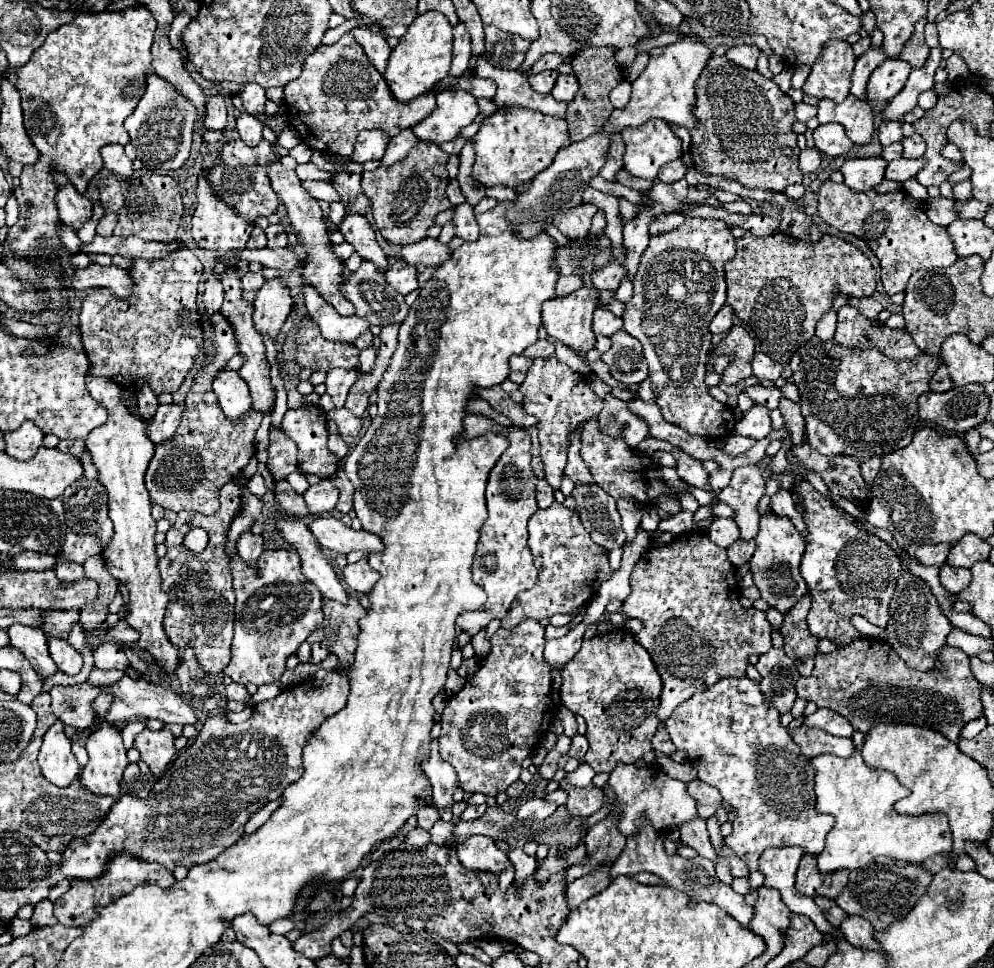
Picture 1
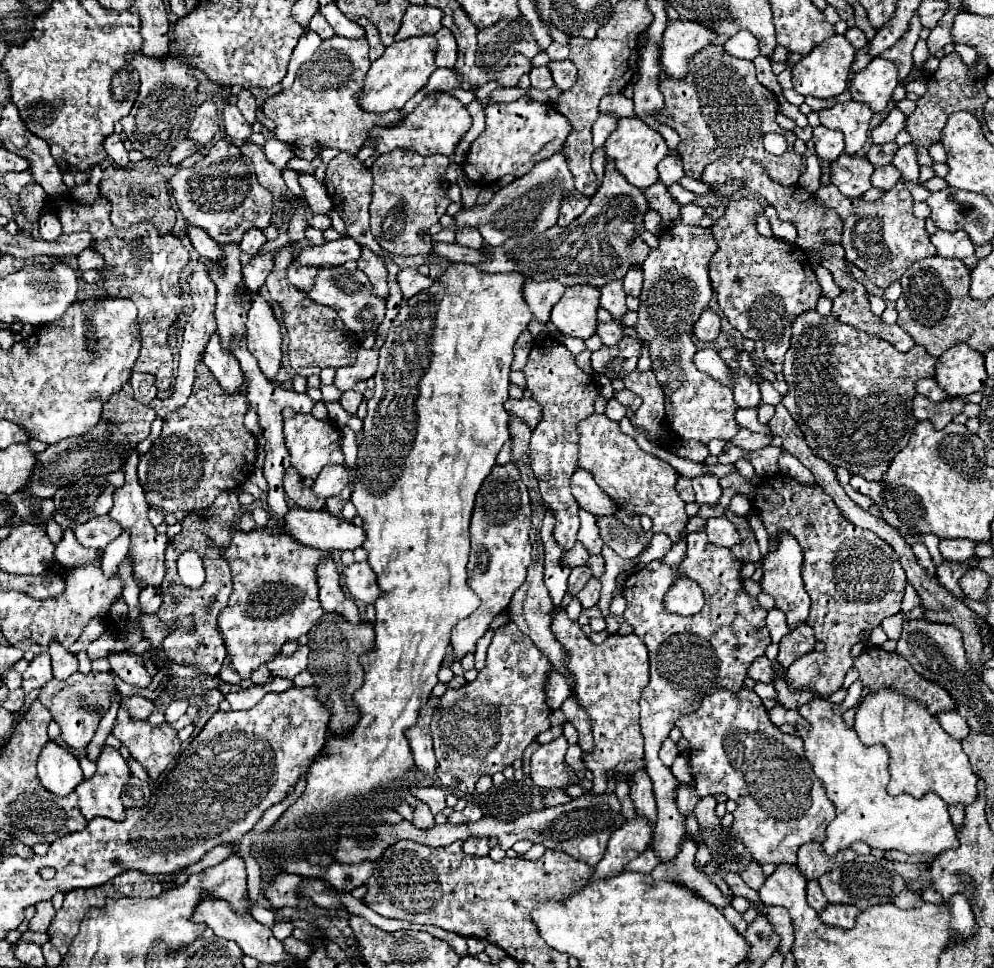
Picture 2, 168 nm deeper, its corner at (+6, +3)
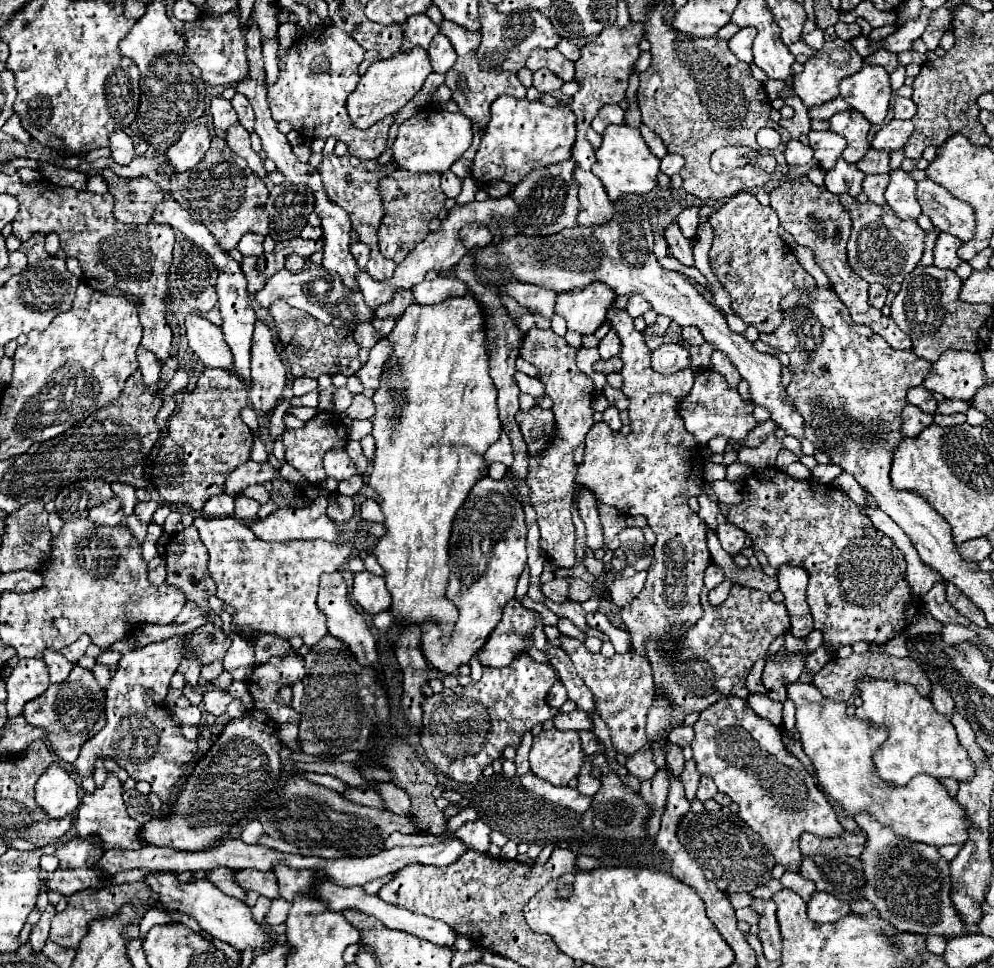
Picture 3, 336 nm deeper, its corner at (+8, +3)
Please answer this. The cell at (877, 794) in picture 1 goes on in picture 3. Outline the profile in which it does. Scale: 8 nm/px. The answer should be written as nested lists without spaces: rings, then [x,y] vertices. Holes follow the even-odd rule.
[[[799,681],[791,683],[787,685],[787,697],[797,707],[795,729],[801,735],[803,751],[815,767],[819,787],[827,797],[839,803],[847,817],[853,819],[859,813],[867,813],[881,825],[891,827],[899,837],[933,847],[963,845],[967,841],[969,823],[963,819],[965,813],[935,777],[919,775],[905,787],[895,787],[875,773],[873,755],[887,739],[885,729],[847,717],[847,705],[825,699],[815,685],[803,685]]]

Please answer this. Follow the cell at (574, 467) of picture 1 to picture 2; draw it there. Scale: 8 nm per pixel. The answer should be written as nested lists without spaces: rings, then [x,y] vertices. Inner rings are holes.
[[[579,467],[573,473],[571,487],[573,487],[573,495],[575,495],[577,503],[579,503],[579,507],[585,509],[587,513],[591,513],[595,517],[615,515],[617,505],[613,505],[613,501],[599,489],[599,485],[593,481],[593,477],[589,473],[585,473],[585,469]]]

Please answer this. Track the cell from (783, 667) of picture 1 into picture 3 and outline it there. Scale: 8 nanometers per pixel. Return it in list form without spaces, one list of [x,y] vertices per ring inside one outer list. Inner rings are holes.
[[[761,659],[761,661],[757,661],[757,663],[751,667],[751,673],[749,673],[749,677],[747,677],[747,689],[749,689],[751,693],[765,693],[765,687],[763,687],[763,683],[761,683],[763,665],[765,665],[765,661]]]

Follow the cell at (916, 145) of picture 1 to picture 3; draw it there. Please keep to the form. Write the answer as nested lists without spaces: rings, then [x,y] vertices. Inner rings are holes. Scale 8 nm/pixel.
[[[901,167],[891,169],[889,177],[891,179],[889,179],[889,185],[887,185],[887,191],[885,191],[887,205],[901,219],[917,219],[919,213],[921,213],[921,207],[919,207],[917,197],[915,197],[917,181],[907,171],[903,171]]]

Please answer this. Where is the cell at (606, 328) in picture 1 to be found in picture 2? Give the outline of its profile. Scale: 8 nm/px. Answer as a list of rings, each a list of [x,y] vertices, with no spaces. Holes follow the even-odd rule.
[[[617,321],[599,323],[599,327],[597,327],[597,335],[601,337],[603,345],[613,347],[613,345],[617,345],[617,343],[621,341],[621,337],[623,337],[623,329],[621,329],[621,325],[617,325]]]

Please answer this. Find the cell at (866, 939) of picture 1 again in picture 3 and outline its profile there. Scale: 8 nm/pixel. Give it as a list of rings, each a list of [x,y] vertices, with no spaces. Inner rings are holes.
[[[815,891],[811,901],[807,903],[807,913],[815,923],[835,923],[841,917],[847,917],[851,913],[851,907],[833,895]]]

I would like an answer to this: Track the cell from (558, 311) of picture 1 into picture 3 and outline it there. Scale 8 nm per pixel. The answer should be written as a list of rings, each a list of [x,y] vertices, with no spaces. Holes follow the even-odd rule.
[[[591,283],[585,289],[559,293],[555,313],[567,321],[569,331],[591,335],[605,321],[611,301],[615,301],[615,291],[607,289],[603,283]]]

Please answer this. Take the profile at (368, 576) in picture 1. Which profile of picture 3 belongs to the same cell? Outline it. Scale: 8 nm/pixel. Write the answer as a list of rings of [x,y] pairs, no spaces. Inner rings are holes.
[[[369,571],[355,573],[353,577],[353,599],[363,607],[363,611],[375,615],[391,605],[391,595],[385,589],[385,581],[379,575],[373,575]]]

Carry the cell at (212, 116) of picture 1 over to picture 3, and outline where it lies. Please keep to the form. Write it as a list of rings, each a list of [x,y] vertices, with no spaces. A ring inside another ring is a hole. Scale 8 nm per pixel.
[[[199,123],[183,131],[181,139],[167,149],[167,157],[175,167],[175,171],[181,173],[181,171],[193,169],[203,159],[203,155],[209,149],[209,143],[211,143],[211,135],[207,125]]]

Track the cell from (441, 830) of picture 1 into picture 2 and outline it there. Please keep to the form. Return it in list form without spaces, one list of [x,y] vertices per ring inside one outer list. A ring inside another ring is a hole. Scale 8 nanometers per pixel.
[[[419,801],[415,807],[413,807],[413,823],[421,829],[427,829],[427,827],[433,827],[435,825],[435,819],[433,819],[433,813],[429,811],[429,807]]]

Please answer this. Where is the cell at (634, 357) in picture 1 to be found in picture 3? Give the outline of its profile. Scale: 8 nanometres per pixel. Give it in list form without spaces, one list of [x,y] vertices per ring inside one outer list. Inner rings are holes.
[[[613,357],[613,359],[607,359],[607,361],[599,359],[599,361],[593,365],[593,369],[595,369],[597,373],[609,375],[609,373],[619,373],[619,371],[621,371],[621,365],[623,365],[621,357]]]

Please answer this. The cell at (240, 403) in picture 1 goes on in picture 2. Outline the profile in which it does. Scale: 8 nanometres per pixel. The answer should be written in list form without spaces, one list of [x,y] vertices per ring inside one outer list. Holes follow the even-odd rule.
[[[213,333],[209,339],[203,363],[209,367],[209,371],[217,377],[217,381],[221,383],[221,387],[225,387],[227,393],[241,391],[239,389],[243,385],[241,367],[237,365],[237,359],[233,357],[233,353],[229,353],[227,349],[221,347],[217,333]]]

